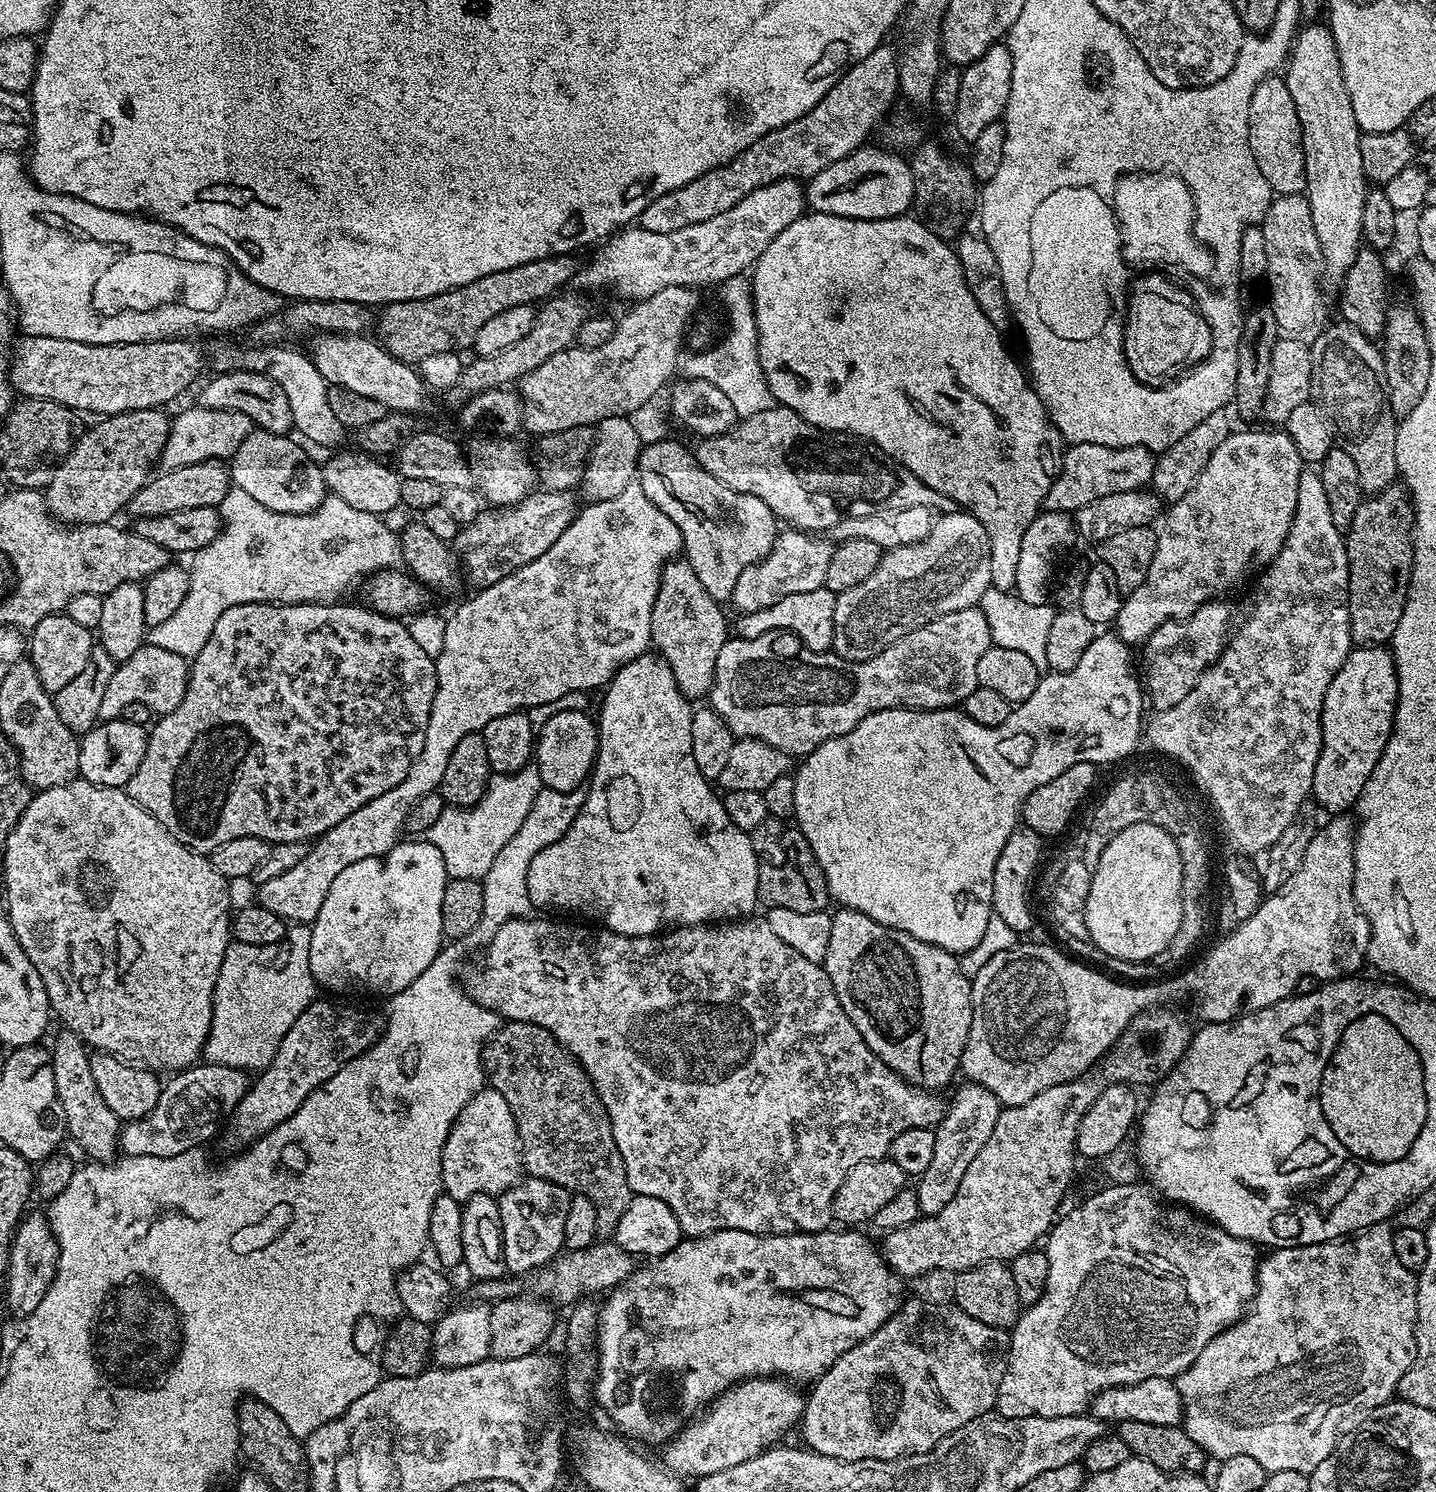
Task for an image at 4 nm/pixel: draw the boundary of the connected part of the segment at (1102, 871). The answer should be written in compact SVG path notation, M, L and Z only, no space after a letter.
M1148 820L1127 826L1114 835L1110 844L1102 851L1096 870L1092 873L1090 894L1086 898L1084 921L1088 927L1088 940L1096 943L1100 952L1113 956L1116 960L1129 960L1140 964L1143 960L1163 957L1167 952L1184 913L1182 898L1182 878L1184 863L1178 850L1178 842L1162 826Z

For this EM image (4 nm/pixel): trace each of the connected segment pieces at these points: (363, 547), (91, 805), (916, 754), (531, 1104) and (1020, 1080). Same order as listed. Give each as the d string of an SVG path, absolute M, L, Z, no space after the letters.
M232 487L226 494L226 498L221 502L218 509L220 519L222 521L222 531L218 538L214 538L214 542L210 542L210 546L206 546L203 550L195 553L191 557L192 568L190 567L190 577L188 583L188 593L182 602L182 606L178 606L178 610L174 610L174 614L170 614L170 618L166 618L166 622L162 622L158 626L154 626L147 633L147 643L154 646L162 646L162 650L170 650L185 658L194 658L202 650L202 646L206 646L206 642L210 638L210 634L214 630L214 622L218 622L218 618L222 618L222 614L226 610L230 610L230 606L238 606L239 604L262 604L265 602L312 602L317 598L332 598L335 592L340 592L343 588L351 586L355 580L371 577L373 574L392 570L397 567L396 564L402 560L402 547L400 545L399 535L394 531L391 532L386 525L383 524L381 517L375 512L367 512L366 510L354 510L354 506L350 506L346 502L342 502L337 496L329 495L320 503L319 508L314 512L306 514L284 514L278 510L270 510L266 506L262 506L262 502L256 502L254 498L250 498L250 494L246 494L246 490Z
M77 778L68 784L62 786L54 786L53 788L45 788L37 791L33 795L32 800L28 804L28 809L22 814L22 818L18 822L18 826L14 826L14 830L10 834L7 842L6 854L2 857L4 864L4 880L8 886L8 901L6 907L8 909L8 917L10 918L10 926L14 930L14 934L18 938L18 942L22 946L22 950L26 950L26 954L30 958L30 962L34 962L34 966L38 970L38 974L42 978L42 982L46 986L46 994L48 1002L53 1013L60 1015L60 1020L65 1029L69 1032L77 1032L80 1039L85 1045L91 1046L93 1049L101 1052L107 1052L110 1056L118 1056L125 1062L131 1062L139 1067L147 1068L157 1074L175 1074L184 1071L185 1068L192 1067L201 1059L204 1043L208 1040L208 1035L212 1029L212 1003L214 1002L214 990L218 982L218 974L222 970L222 958L226 954L230 943L230 929L232 926L232 900L228 897L229 881L224 879L222 874L218 874L218 870L214 870L211 859L207 855L193 852L191 848L187 848L178 838L174 838L174 834L170 834L166 830L166 826L162 826L162 822L158 822L158 818L154 818L154 814L147 812L142 806L138 806L138 802L134 802L134 798L128 796L124 788L103 788L101 784L91 784L88 780Z
M1097 634L1094 642L1086 646L1086 654L1078 666L1069 672L1048 674L1026 702L1013 707L1012 716L1006 718L1002 731L989 730L986 726L973 724L969 716L963 714L933 714L928 710L914 708L891 708L870 714L852 732L842 734L838 738L830 738L822 742L810 755L803 757L800 769L794 772L794 806L796 807L795 823L801 834L810 842L814 854L824 871L828 883L828 895L837 905L853 908L855 912L874 918L887 928L910 934L927 944L946 948L953 954L963 953L978 946L981 933L986 930L990 915L990 885L994 882L994 866L996 859L1002 854L1002 846L1006 838L1010 838L1013 828L1022 820L1022 806L1026 798L1035 788L1042 786L1045 780L1058 778L1062 770L1069 764L1077 764L1085 760L1097 766L1112 764L1116 756L1128 756L1132 747L1142 740L1142 724L1140 728L1140 700L1142 704L1142 684L1132 677L1132 656L1126 645L1115 634Z
M521 1020L504 1022L497 1027L482 1049L482 1063L487 1083L506 1098L510 1114L514 1114L523 1171L529 1177L590 1198L598 1210L597 1237L615 1237L618 1220L626 1214L626 1206L630 1206L634 1193L626 1178L622 1154L618 1154L618 1146L614 1142L610 1118L584 1069L564 1051L550 1030Z
M1017 943L1015 947L1003 950L1000 954L995 954L979 970L978 974L971 977L972 982L972 1021L970 1022L970 1034L964 1047L964 1053L960 1059L960 1072L963 1073L971 1083L986 1086L1000 1099L1001 1105L1013 1108L1022 1106L1034 1098L1034 1094L1042 1094L1042 1090L1050 1090L1050 1086L1055 1084L1068 1084L1071 1080L1079 1080L1087 1077L1092 1067L1099 1065L1112 1051L1120 1035L1130 1026L1132 1020L1142 1012L1147 1012L1159 1002L1163 996L1168 996L1172 988L1168 984L1144 984L1139 988L1136 984L1119 984L1116 980L1111 980L1104 972L1095 972L1092 968L1087 968L1084 964L1079 964L1076 960L1071 960L1068 956L1063 956L1056 948L1051 948L1048 944L1023 944Z

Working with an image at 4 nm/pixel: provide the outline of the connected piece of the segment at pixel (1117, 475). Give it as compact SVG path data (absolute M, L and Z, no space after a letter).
M1073 444L1063 453L1062 459L1059 461L1058 471L1055 473L1042 505L1043 511L1072 514L1098 498L1106 498L1106 494L1122 494L1126 490L1141 490L1145 486L1151 485L1156 461L1157 457L1151 448L1139 448L1138 446L1111 448L1101 444Z

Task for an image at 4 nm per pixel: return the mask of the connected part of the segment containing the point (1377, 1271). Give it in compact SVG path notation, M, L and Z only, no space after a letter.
M1387 1223L1376 1224L1372 1228L1365 1228L1363 1232L1353 1235L1351 1238L1341 1238L1331 1241L1327 1244L1307 1244L1306 1246L1294 1246L1293 1248L1277 1248L1267 1253L1268 1257L1259 1261L1256 1270L1256 1294L1252 1297L1250 1307L1247 1309L1246 1315L1237 1320L1223 1332L1219 1332L1213 1340L1206 1345L1195 1362L1188 1369L1175 1377L1174 1383L1180 1401L1184 1407L1184 1415L1182 1417L1183 1432L1189 1436L1197 1446L1203 1450L1209 1457L1216 1456L1217 1461L1226 1458L1234 1458L1235 1456L1245 1456L1246 1458L1254 1458L1254 1462L1258 1462L1258 1466L1262 1466L1265 1473L1277 1472L1278 1470L1298 1470L1299 1472L1307 1472L1311 1474L1322 1462L1326 1462L1326 1458L1330 1458L1330 1454L1334 1450L1334 1446L1341 1438L1344 1423L1351 1418L1355 1412L1373 1412L1381 1408L1383 1404L1388 1403L1397 1395L1400 1387L1400 1379L1402 1374L1406 1374L1406 1370L1411 1366L1414 1353L1416 1352L1416 1339L1414 1338L1414 1330L1416 1329L1416 1278L1417 1273L1406 1270L1406 1266L1402 1266L1402 1262L1398 1262L1398 1257L1394 1255L1394 1238L1392 1237L1393 1229Z

